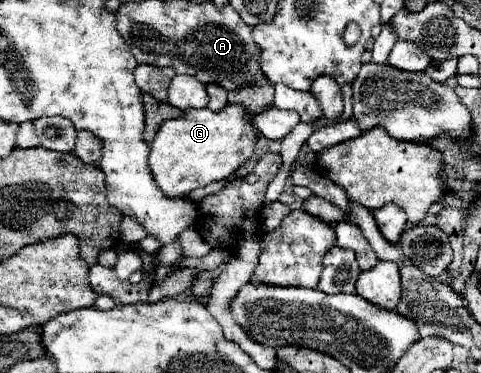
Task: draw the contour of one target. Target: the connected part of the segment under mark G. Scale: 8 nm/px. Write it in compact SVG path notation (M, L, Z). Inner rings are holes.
M228 104L220 112L208 108L186 110L182 118L166 120L152 144L148 166L158 188L168 198L186 198L192 190L226 180L254 152L258 130L242 120L242 108Z

